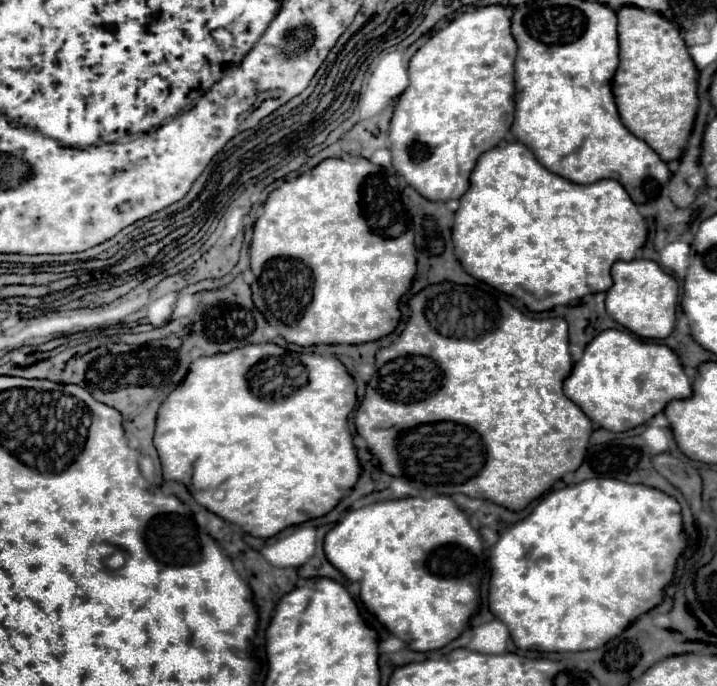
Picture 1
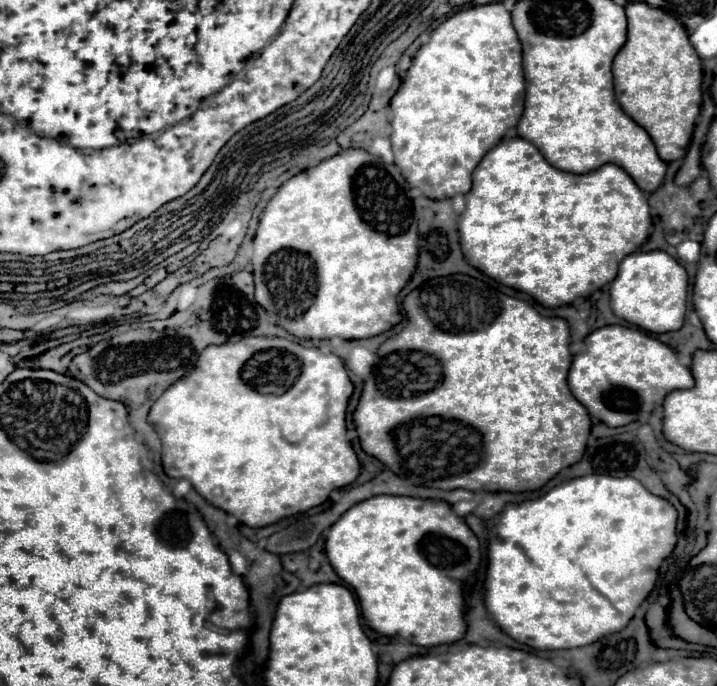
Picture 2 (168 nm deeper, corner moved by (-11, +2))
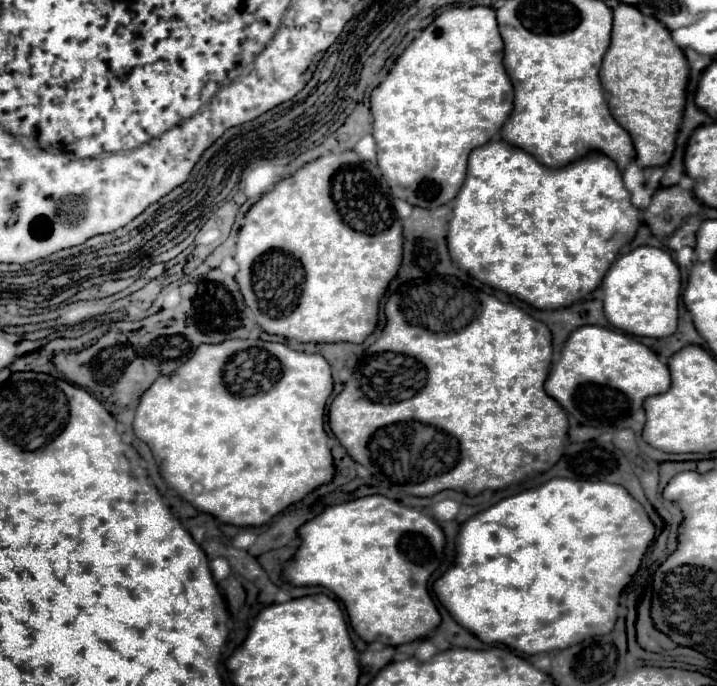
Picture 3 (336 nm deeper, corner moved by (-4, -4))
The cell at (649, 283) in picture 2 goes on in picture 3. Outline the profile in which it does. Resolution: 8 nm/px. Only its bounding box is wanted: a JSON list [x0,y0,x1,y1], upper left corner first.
[592,246,681,338]

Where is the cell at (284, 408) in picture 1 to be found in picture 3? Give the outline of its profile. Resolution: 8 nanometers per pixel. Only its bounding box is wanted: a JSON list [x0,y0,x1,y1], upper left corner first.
[133,340,335,528]

